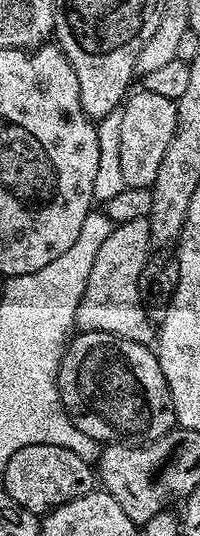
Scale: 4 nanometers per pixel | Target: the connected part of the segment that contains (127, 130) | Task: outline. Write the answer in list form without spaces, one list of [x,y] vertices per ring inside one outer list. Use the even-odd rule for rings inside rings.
[[[135,91],[126,97],[123,104],[121,171],[127,187],[150,188],[157,178],[157,170],[161,170],[161,158],[165,158],[165,150],[169,150],[169,138],[173,138],[173,130],[177,126],[176,101],[161,98],[161,94]]]

